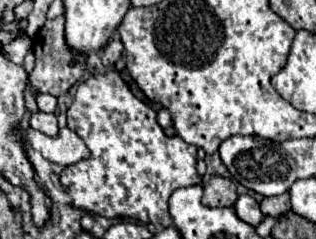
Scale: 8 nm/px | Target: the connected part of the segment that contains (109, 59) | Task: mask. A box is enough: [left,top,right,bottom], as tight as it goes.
[103,38,123,66]

